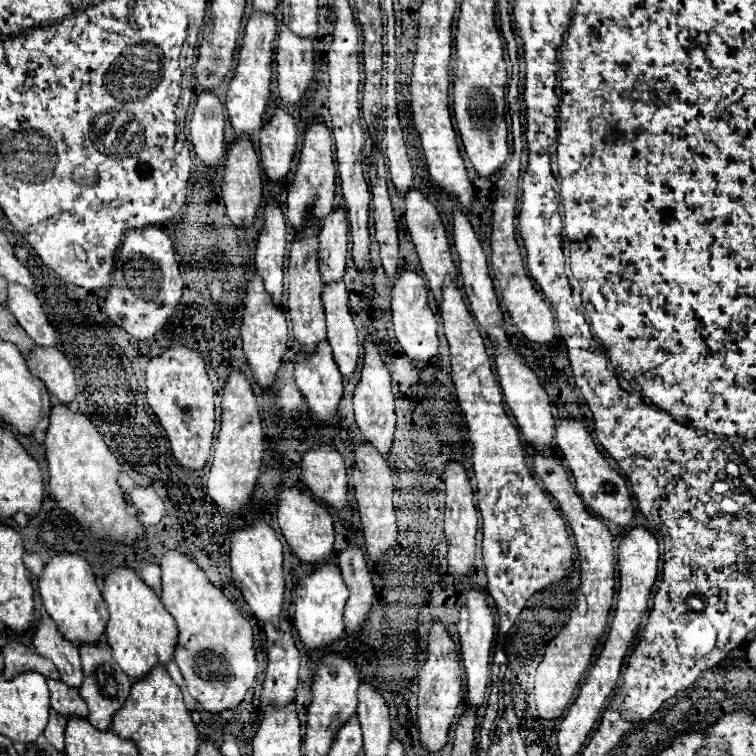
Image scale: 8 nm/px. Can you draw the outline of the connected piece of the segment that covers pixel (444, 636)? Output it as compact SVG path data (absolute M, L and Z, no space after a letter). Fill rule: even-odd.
M434 622L428 638L428 658L422 666L418 680L418 740L426 752L442 752L448 742L450 726L456 718L458 706L464 700L462 692L462 668L458 646L440 622Z

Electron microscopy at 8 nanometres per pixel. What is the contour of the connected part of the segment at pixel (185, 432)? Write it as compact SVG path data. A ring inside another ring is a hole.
M172 346L162 356L152 358L146 368L146 398L158 422L166 430L174 458L188 470L202 470L210 460L212 438L216 428L214 390L206 376L198 352L186 346Z

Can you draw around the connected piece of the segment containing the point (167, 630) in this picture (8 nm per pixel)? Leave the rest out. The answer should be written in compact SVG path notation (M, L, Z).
M116 566L104 576L102 598L108 604L110 618L104 630L106 642L112 646L114 660L124 672L138 680L146 676L152 666L168 664L174 656L178 628L172 620L172 614L164 608L160 596L136 574L130 566Z

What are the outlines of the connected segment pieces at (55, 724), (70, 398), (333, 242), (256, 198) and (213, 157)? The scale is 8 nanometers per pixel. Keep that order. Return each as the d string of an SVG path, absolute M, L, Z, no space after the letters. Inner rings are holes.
M50 712L48 724L44 728L44 736L60 752L64 750L64 728L66 728L64 716L56 716L56 712Z
M34 346L28 356L24 356L28 362L28 368L34 376L38 376L48 392L54 396L54 400L62 404L72 404L76 396L76 380L74 370L68 362L68 358L56 348L40 348Z
M334 210L326 216L318 234L318 264L322 282L342 280L348 264L348 226L346 212Z
M234 140L230 144L228 150L228 158L224 164L224 180L222 180L222 200L226 204L228 216L232 220L234 226L238 228L250 228L256 220L258 208L262 204L262 174L260 174L260 164L258 164L258 156L252 148L250 140Z
M200 92L190 118L190 140L208 168L222 168L226 156L224 106L214 92Z

